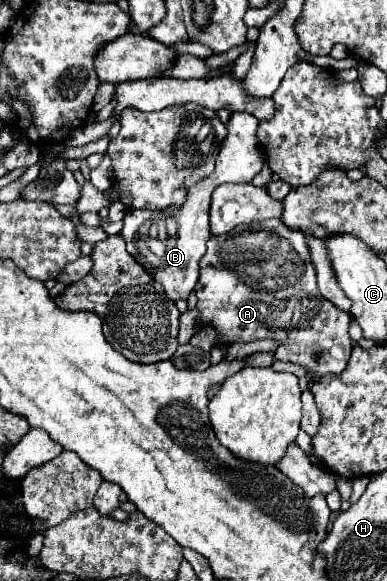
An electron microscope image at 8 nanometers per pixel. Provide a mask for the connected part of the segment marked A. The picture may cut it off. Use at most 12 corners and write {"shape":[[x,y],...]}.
{"shape":[[281,220],[211,236],[189,344],[341,374],[351,316]]}

